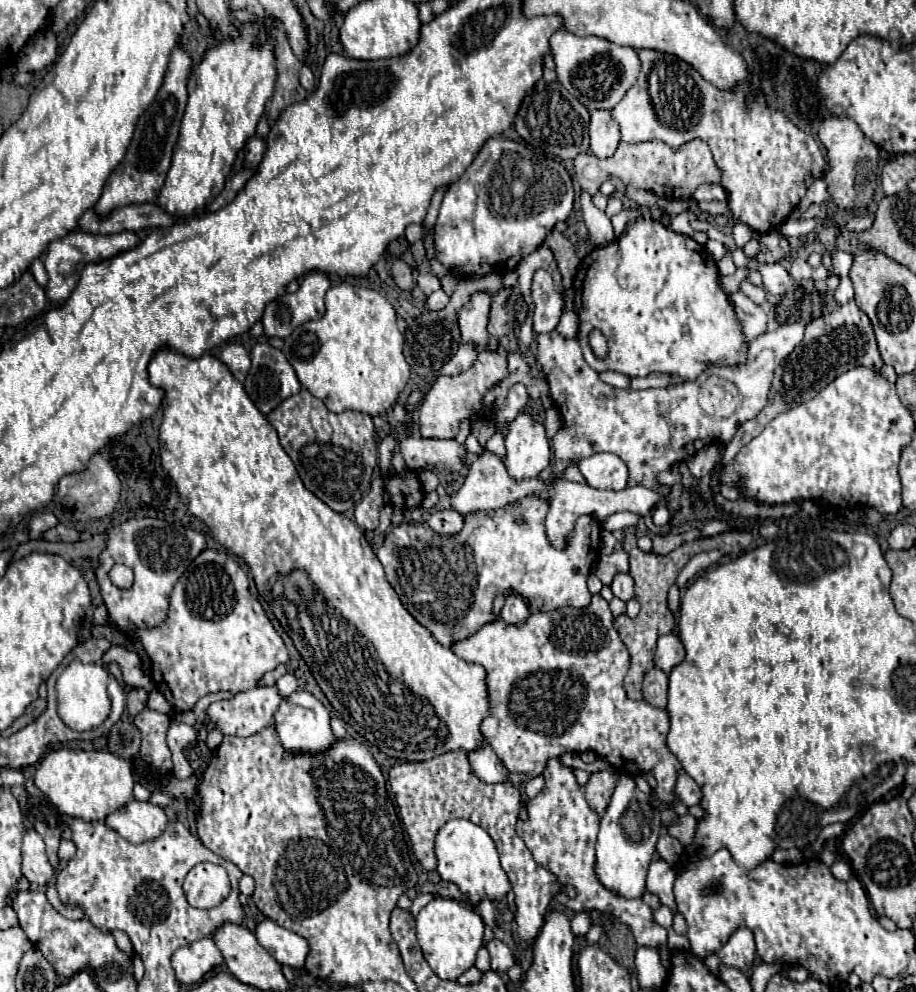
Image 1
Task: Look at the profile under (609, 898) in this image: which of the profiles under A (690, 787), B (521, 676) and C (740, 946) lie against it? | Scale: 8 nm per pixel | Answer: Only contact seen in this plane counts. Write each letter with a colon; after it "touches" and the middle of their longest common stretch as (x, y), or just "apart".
A: apart
B: touches (547, 763)
C: apart

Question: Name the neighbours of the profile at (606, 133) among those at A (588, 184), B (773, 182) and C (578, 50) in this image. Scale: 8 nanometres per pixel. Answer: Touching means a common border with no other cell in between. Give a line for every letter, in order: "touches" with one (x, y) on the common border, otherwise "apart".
A: touches (595, 156)
B: touches (618, 125)
C: touches (600, 108)

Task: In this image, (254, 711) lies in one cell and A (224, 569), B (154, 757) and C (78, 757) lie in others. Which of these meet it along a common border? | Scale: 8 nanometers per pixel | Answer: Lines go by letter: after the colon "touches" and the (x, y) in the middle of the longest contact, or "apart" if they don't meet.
A: touches (244, 691)
B: apart
C: apart

